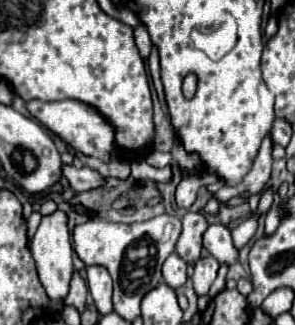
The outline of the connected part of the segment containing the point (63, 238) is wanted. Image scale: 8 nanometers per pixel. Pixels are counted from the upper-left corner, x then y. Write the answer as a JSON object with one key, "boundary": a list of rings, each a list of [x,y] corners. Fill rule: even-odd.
{"boundary":[[[53,211],[41,219],[33,239],[31,239],[31,253],[37,263],[39,279],[51,297],[53,303],[61,303],[69,291],[69,279],[73,273],[73,251],[71,251],[71,233],[69,233],[69,217],[65,211]]]}

